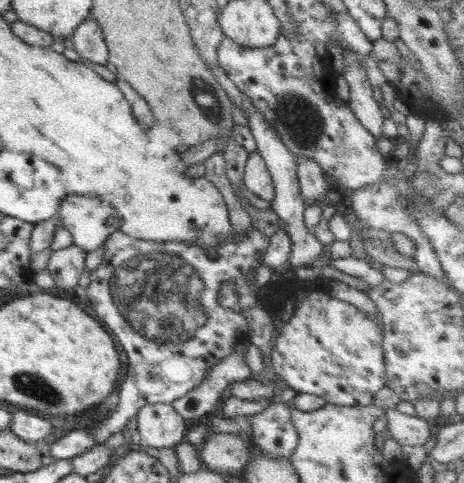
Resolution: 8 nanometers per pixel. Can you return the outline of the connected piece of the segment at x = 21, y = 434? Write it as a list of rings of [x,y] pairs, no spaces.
[[[20,410],[12,413],[10,431],[27,443],[39,444],[42,440],[46,440],[55,428],[50,423],[49,417],[27,414]]]

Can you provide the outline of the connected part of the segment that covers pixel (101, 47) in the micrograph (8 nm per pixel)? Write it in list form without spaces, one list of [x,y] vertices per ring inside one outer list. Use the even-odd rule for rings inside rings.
[[[92,15],[76,27],[70,39],[73,44],[72,49],[84,58],[86,64],[91,62],[102,66],[108,64],[109,50],[98,21],[95,21]]]

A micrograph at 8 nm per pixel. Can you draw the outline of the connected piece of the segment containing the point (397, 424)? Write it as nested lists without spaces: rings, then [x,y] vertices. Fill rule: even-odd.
[[[394,407],[386,408],[384,418],[388,422],[386,427],[388,437],[394,438],[401,446],[423,446],[435,433],[431,421],[418,415],[403,414]]]

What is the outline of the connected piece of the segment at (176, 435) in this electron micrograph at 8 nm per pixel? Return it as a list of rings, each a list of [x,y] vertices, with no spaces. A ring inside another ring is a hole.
[[[171,404],[144,405],[136,414],[142,443],[152,448],[173,449],[186,439],[187,423]]]

